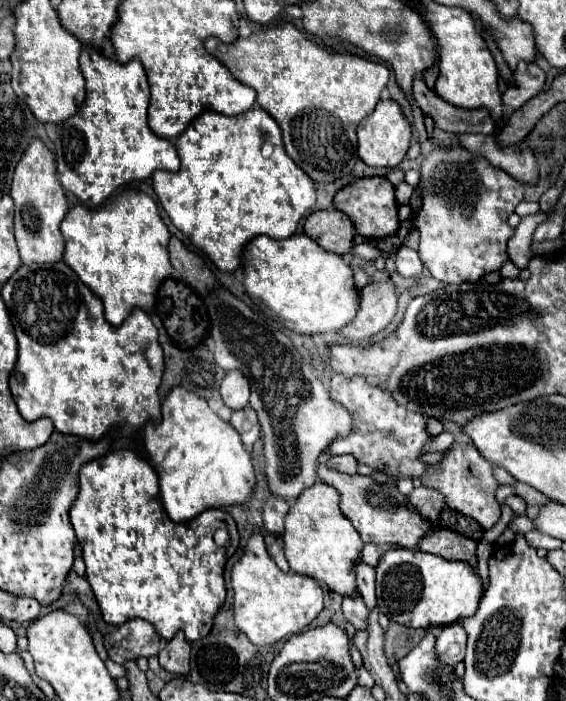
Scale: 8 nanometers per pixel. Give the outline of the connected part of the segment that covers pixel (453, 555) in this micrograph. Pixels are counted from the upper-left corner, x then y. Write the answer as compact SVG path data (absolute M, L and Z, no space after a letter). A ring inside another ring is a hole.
M440 525L432 527L422 539L418 549L434 555L442 555L450 561L468 561L476 565L476 541L458 533L444 529Z

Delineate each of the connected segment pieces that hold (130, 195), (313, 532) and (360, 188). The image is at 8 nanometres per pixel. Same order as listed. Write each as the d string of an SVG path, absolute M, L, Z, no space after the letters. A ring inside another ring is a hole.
M124 189L120 195L112 197L100 209L86 209L84 205L72 205L60 225L60 231L66 241L64 261L74 269L80 281L84 281L84 285L88 285L102 299L106 319L112 325L120 325L134 307L150 309L154 305L158 285L172 273L172 265L166 251L170 231L162 223L154 199L150 199L142 191Z
M314 483L312 487L308 487L298 499L296 503L290 507L288 515L286 515L286 525L284 525L284 553L286 559L290 563L290 569L294 573L302 573L308 577L314 577L320 583L326 583L332 591L340 593L340 595L352 595L356 591L356 579L354 579L354 565L360 561L360 551L364 547L358 531L352 527L352 523L342 515L340 507L340 495L334 487L326 485L326 483Z
M360 177L360 179L352 181L350 185L338 189L338 193L334 195L334 207L338 211L346 213L352 219L356 233L366 239L390 237L400 229L394 185L384 177Z

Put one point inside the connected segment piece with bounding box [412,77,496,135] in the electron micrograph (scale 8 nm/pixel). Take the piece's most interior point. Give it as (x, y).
(449, 118)

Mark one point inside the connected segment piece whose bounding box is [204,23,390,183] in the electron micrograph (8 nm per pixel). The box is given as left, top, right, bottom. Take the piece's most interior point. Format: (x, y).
(318, 96)

